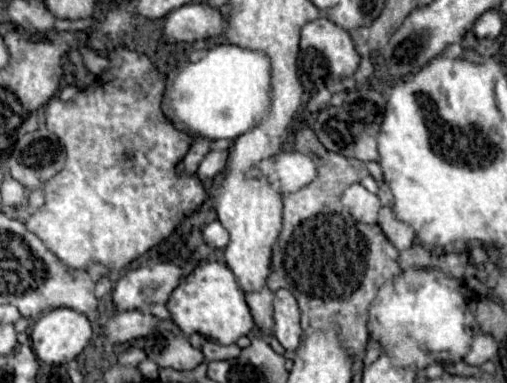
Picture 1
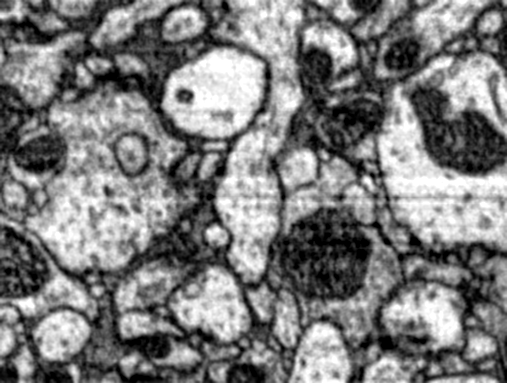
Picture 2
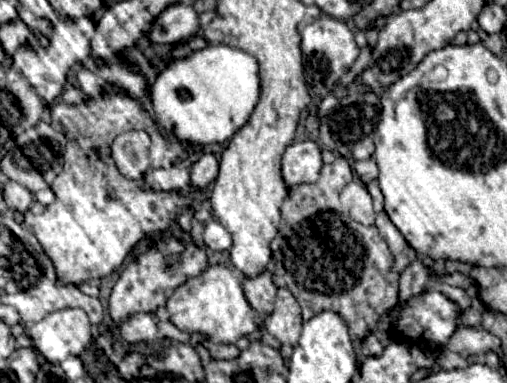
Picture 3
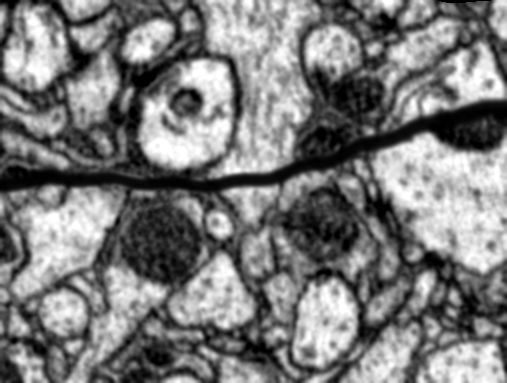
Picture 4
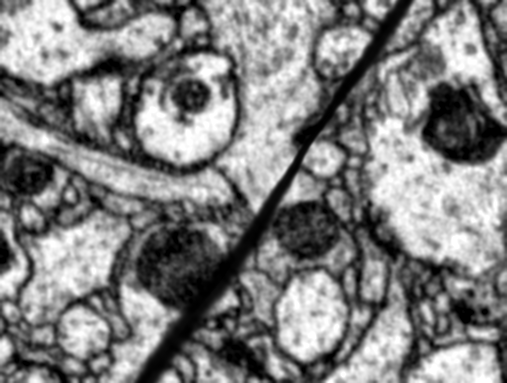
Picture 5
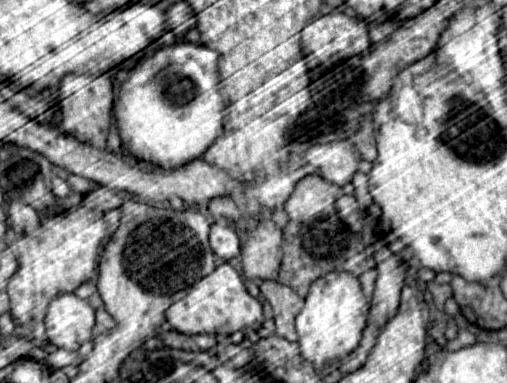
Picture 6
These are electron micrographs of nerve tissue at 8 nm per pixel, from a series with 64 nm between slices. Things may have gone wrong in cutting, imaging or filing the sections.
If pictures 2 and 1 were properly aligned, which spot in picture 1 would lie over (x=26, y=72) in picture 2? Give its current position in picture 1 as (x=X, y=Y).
(x=26, y=72)

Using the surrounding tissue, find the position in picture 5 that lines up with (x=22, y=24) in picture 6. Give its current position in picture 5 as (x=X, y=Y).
(x=30, y=29)

